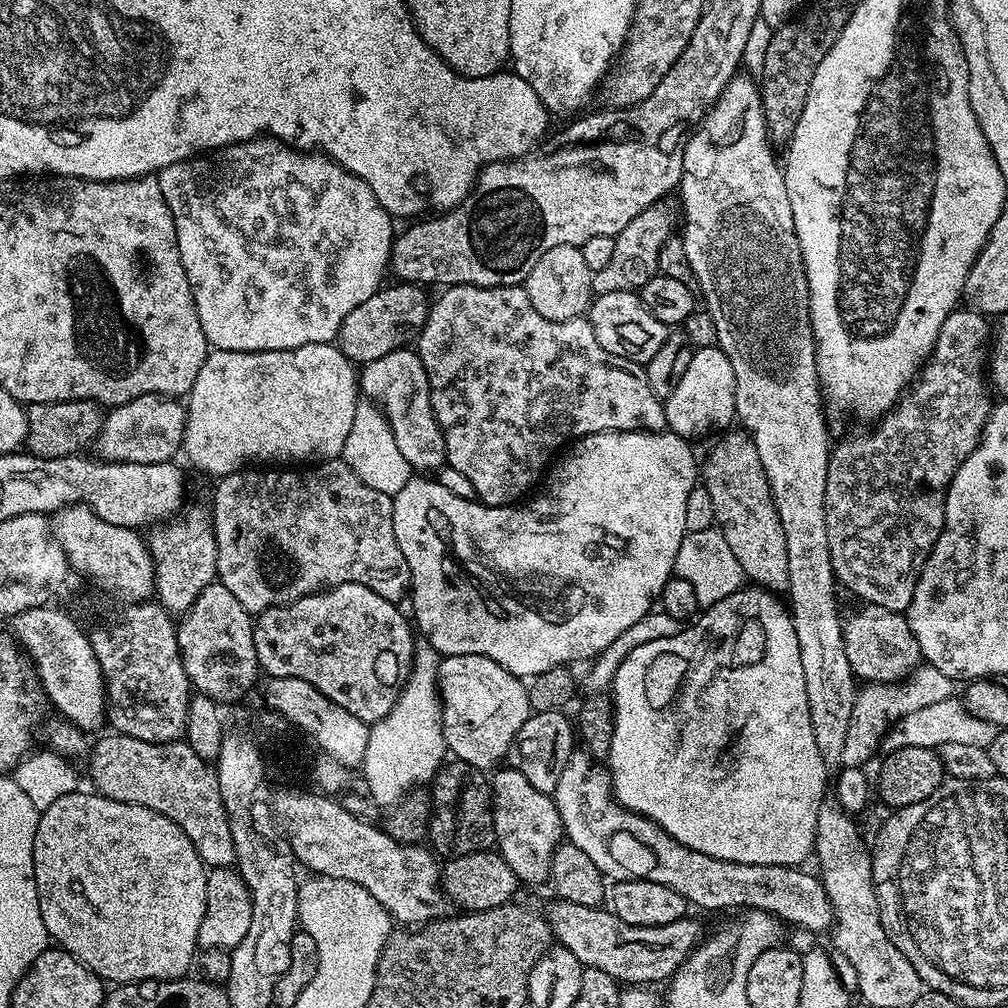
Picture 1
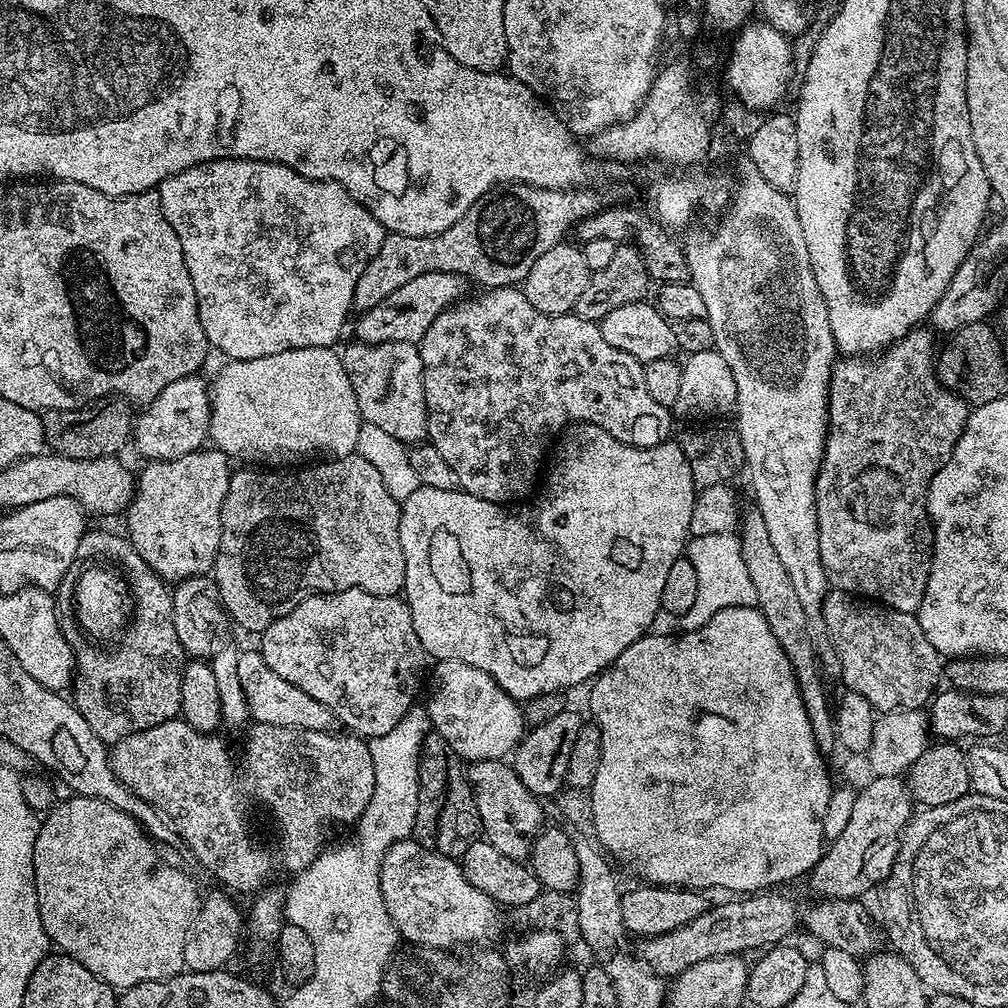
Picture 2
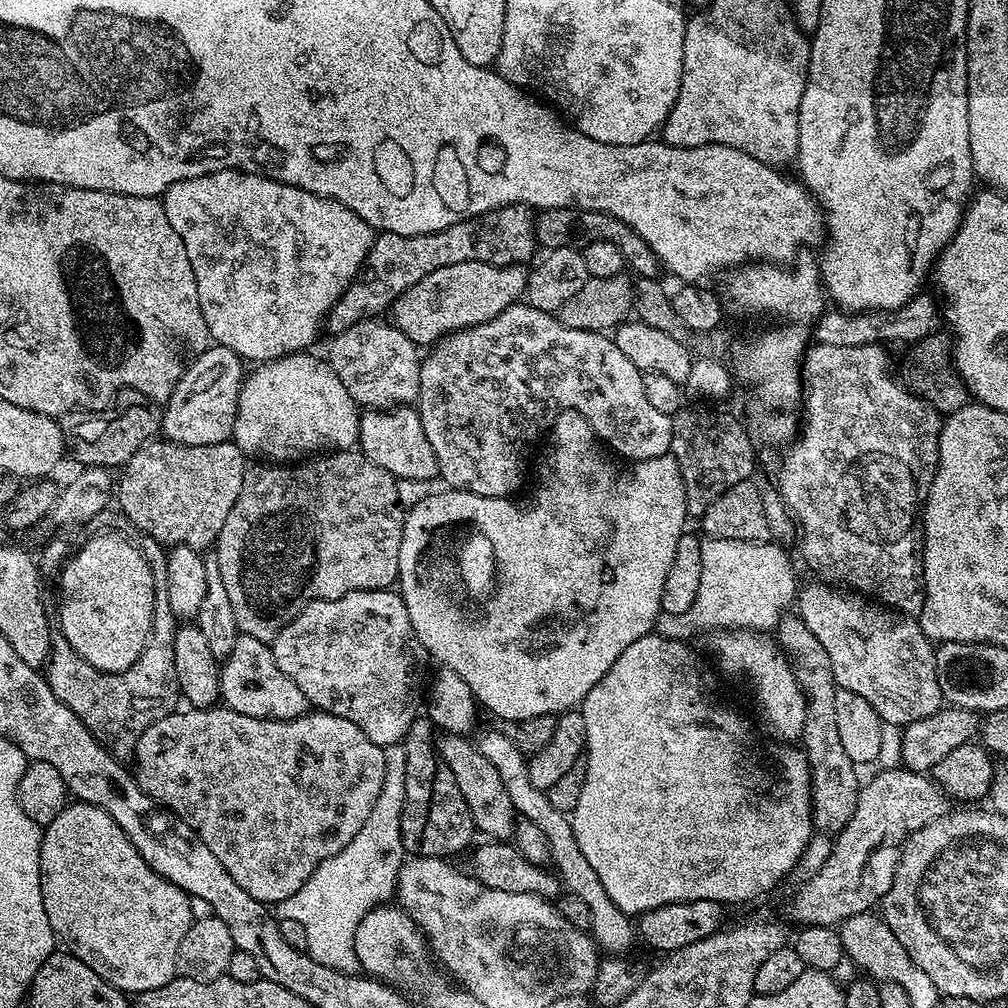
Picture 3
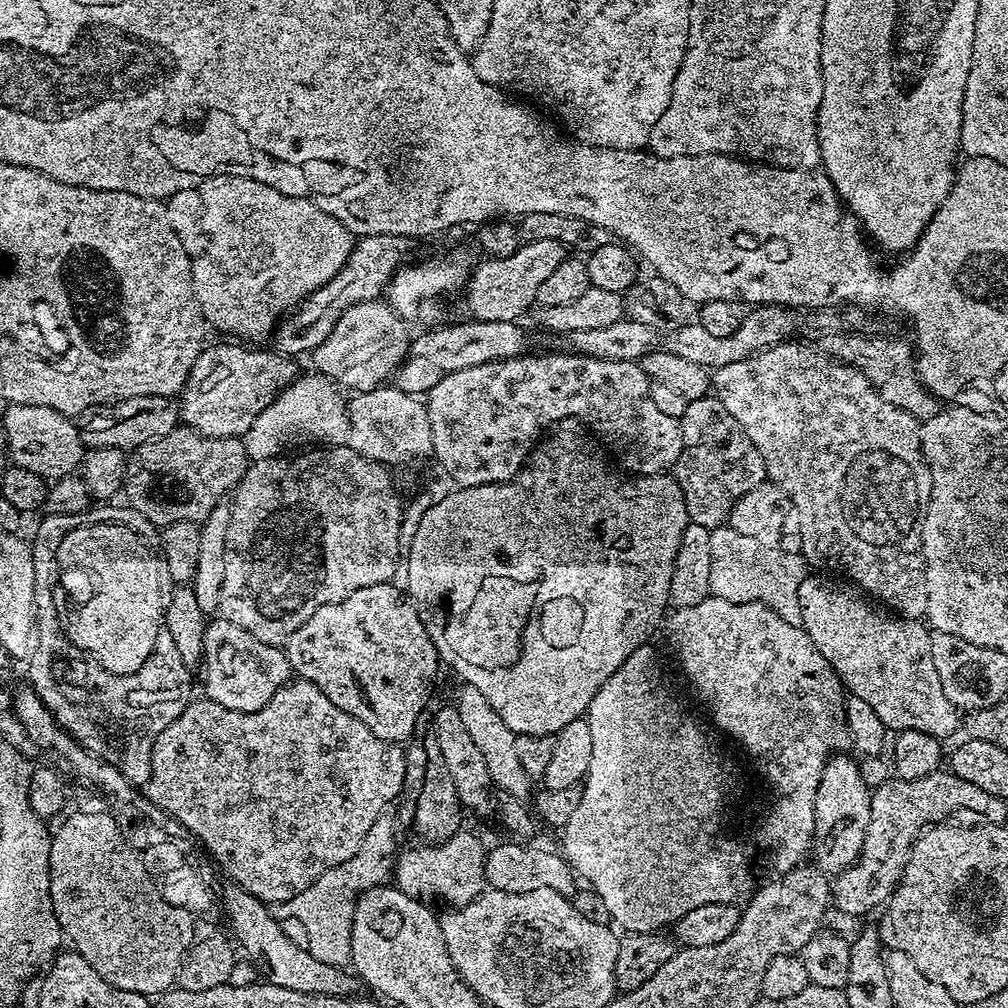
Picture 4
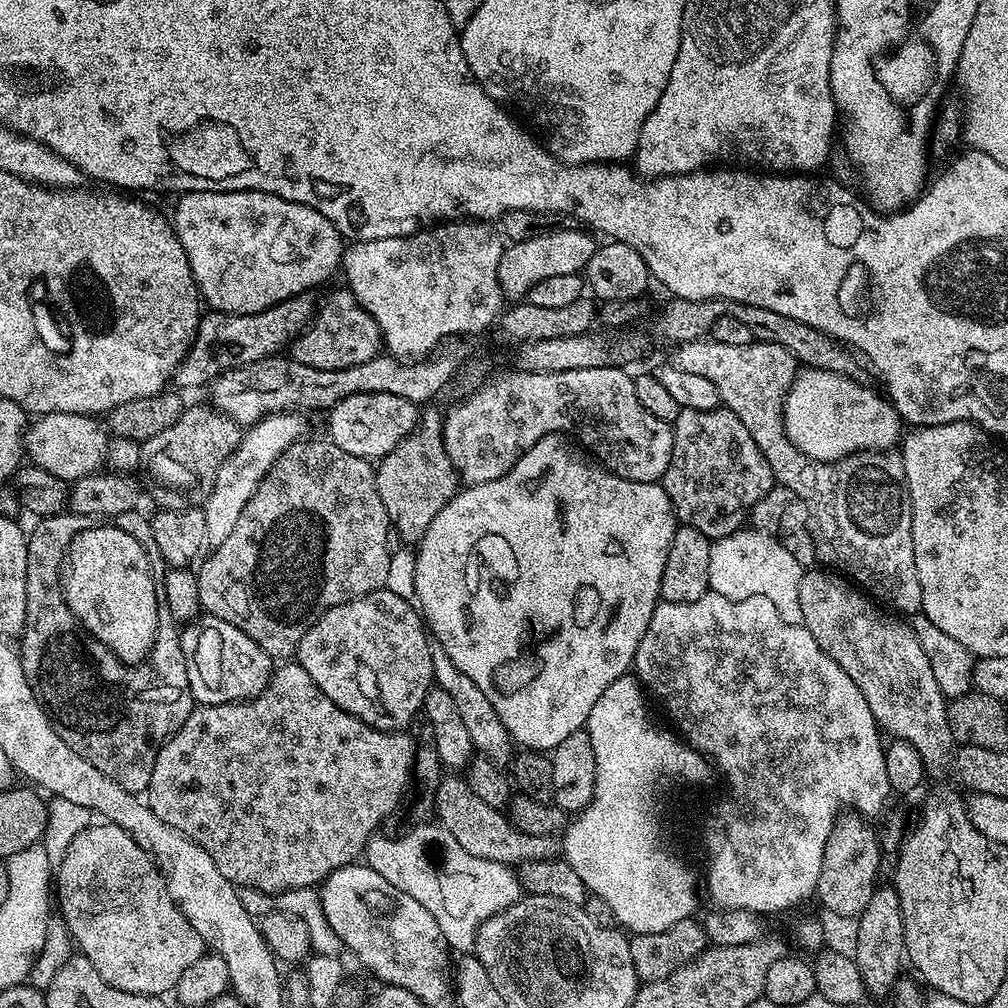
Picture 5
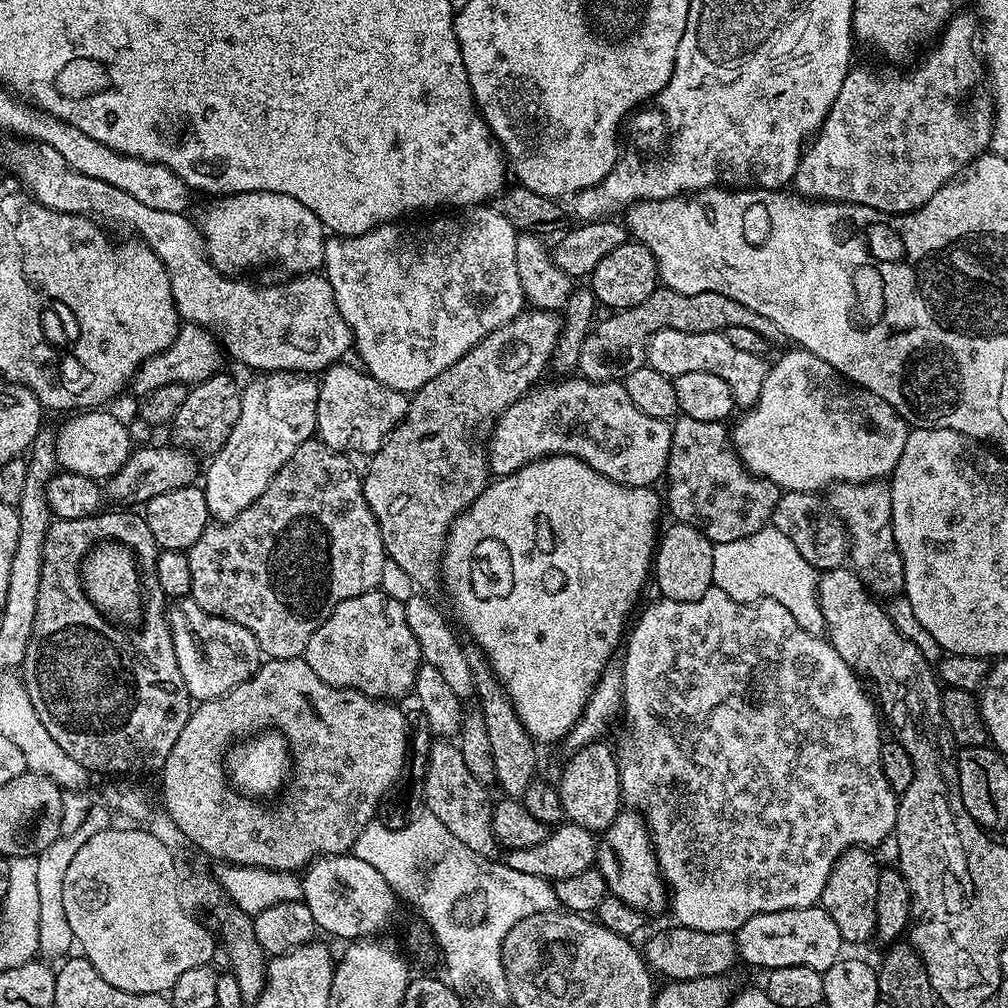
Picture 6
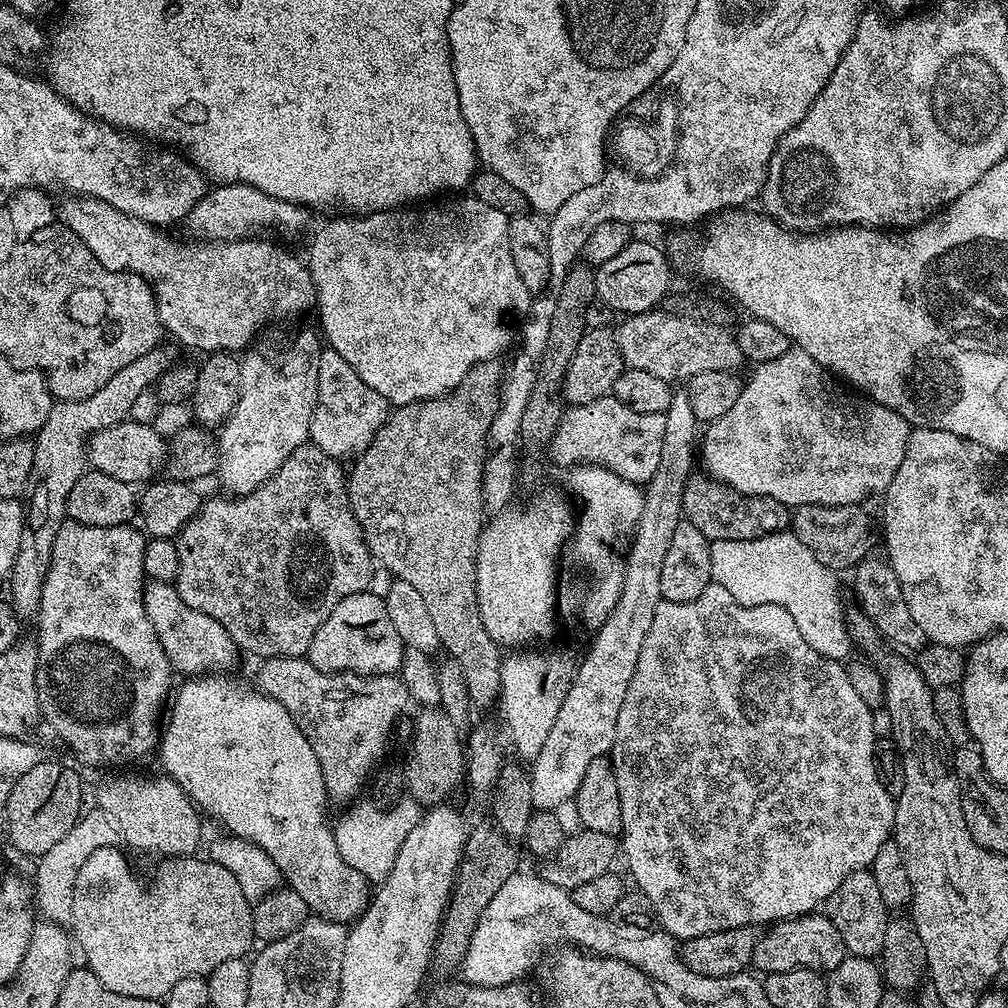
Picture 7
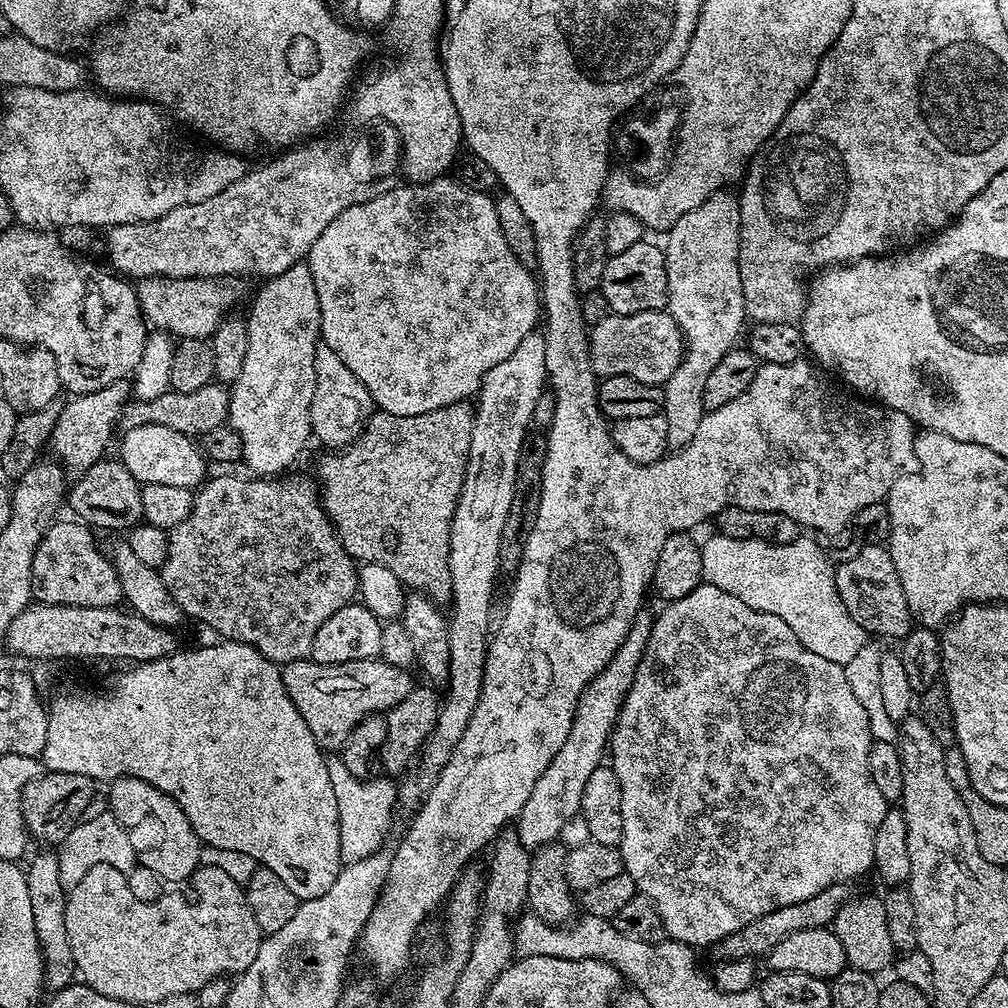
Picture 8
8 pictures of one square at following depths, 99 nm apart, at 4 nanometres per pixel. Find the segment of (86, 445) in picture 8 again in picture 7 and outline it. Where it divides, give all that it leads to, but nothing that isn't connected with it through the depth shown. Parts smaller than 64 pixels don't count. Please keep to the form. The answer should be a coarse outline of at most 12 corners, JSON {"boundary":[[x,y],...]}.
{"boundary":[[157,344],[106,386],[56,400],[34,434],[24,529],[6,581],[17,617],[39,613],[68,494],[95,432],[177,363]]}

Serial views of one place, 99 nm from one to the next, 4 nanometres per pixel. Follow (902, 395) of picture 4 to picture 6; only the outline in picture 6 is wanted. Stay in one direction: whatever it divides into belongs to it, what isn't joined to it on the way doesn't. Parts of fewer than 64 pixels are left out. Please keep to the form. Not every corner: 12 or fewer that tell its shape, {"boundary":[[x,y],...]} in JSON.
{"boundary":[[657,286],[646,302],[593,325],[577,371],[623,381],[645,367],[663,328],[694,334],[747,326],[785,343],[770,318],[726,294]]}

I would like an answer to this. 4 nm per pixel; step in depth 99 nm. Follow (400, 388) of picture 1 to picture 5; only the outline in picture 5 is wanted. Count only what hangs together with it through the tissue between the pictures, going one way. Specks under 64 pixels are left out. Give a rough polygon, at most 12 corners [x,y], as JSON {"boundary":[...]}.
{"boundary":[[340,286],[290,345],[339,372],[381,355],[378,322]]}

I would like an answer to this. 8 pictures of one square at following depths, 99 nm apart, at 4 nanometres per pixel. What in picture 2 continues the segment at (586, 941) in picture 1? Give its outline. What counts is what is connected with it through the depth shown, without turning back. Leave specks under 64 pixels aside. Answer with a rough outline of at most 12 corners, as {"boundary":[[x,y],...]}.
{"boundary":[[765,890],[713,903],[643,941],[644,965],[675,978],[710,958],[785,943],[795,902]]}

